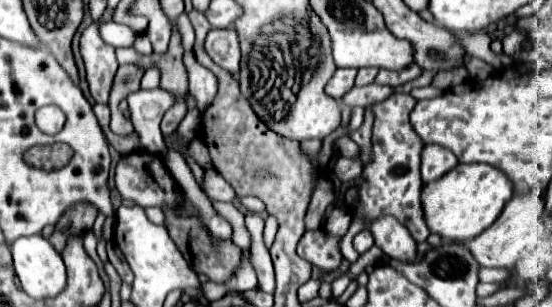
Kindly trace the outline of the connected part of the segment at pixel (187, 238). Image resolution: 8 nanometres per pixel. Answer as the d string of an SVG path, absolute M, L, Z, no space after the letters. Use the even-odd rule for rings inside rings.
M163 209L167 215L167 227L169 227L169 235L171 239L177 243L177 247L181 249L183 257L187 259L187 263L197 271L197 273L205 273L211 281L215 283L223 283L231 277L233 269L239 265L241 261L241 249L237 245L233 245L233 241L221 241L217 249L213 249L211 245L211 237L205 233L205 229L201 227L201 223L197 219L179 219L171 209Z

